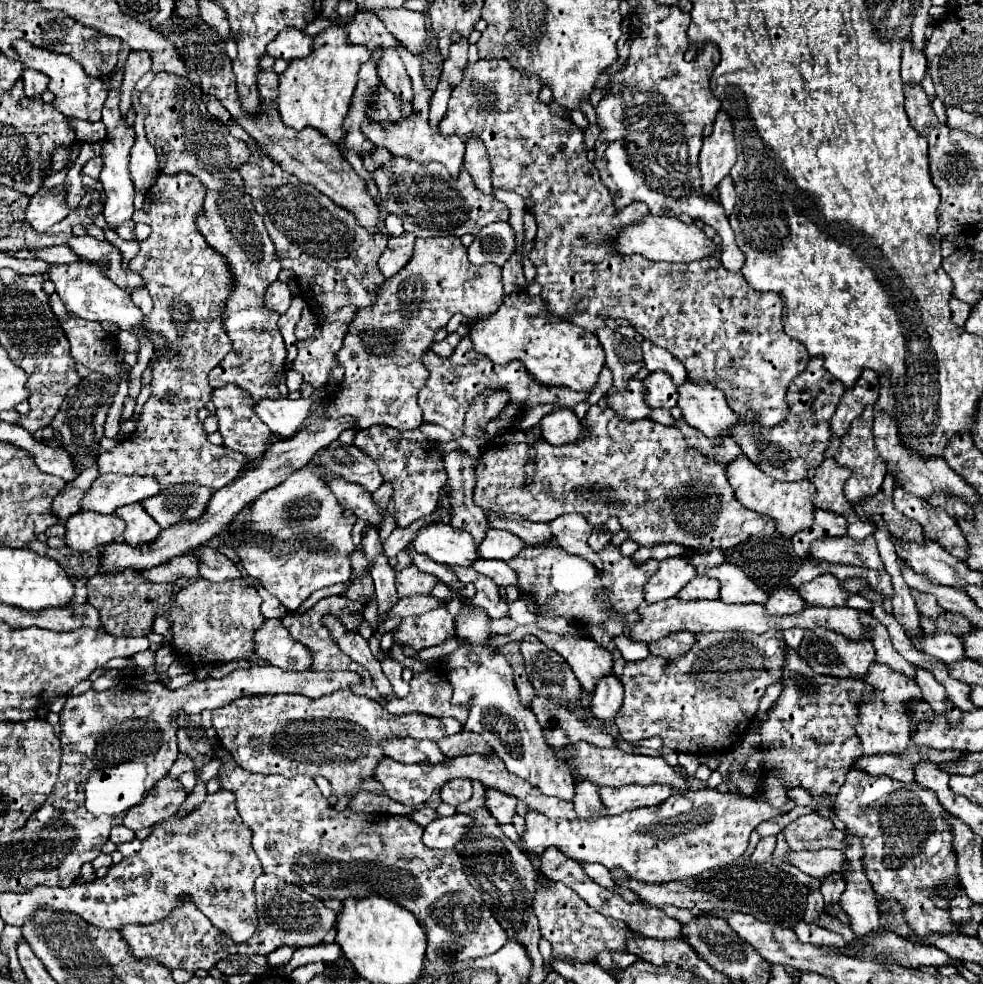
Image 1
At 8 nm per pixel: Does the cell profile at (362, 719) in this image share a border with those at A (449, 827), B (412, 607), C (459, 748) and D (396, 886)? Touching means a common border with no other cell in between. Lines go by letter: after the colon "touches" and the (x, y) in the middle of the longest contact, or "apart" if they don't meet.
A: apart
B: apart
C: touches (451, 734)
D: touches (250, 770)

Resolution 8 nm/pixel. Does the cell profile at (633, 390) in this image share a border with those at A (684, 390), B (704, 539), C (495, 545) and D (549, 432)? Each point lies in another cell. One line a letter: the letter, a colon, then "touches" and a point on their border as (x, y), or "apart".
A: apart
B: touches (624, 416)
C: apart
D: apart

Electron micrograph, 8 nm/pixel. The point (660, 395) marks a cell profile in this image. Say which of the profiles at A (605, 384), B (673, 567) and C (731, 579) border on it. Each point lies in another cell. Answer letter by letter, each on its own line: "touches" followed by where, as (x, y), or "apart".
A: apart
B: apart
C: apart

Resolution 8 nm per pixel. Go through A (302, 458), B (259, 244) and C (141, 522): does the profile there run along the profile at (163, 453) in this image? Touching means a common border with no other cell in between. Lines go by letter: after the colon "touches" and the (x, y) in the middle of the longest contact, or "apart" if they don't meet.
A: touches (232, 480)
B: touches (220, 257)
C: apart

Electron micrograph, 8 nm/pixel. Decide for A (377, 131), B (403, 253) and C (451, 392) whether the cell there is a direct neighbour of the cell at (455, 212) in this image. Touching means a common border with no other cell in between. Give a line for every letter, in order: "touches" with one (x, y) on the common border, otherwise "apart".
A: touches (431, 161)
B: touches (412, 233)
C: apart

